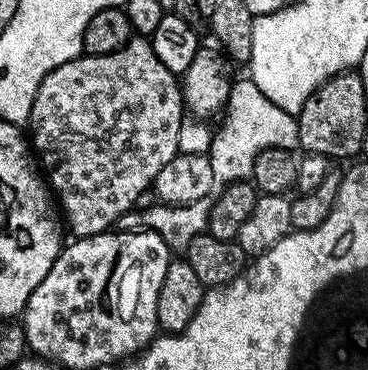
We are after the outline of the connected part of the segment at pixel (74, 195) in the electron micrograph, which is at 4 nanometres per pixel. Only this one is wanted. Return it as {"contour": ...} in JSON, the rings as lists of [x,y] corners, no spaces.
{"contour":[[[142,35],[131,37],[124,47],[108,55],[79,55],[44,75],[32,103],[28,137],[33,152],[40,158],[48,184],[56,194],[65,224],[74,232],[75,238],[107,232],[121,222],[124,214],[135,208],[134,204],[148,193],[156,175],[160,175],[160,167],[172,163],[179,153],[178,140],[183,120],[179,78],[168,71],[160,59],[156,59],[156,51]]]}

